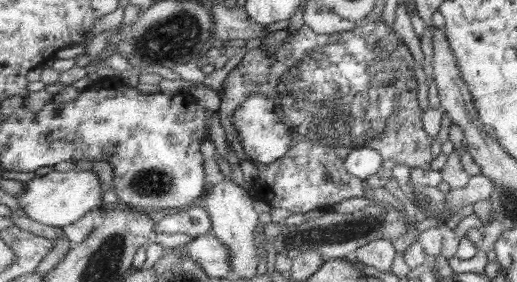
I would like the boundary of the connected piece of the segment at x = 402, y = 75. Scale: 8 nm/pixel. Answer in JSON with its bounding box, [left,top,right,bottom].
[218,16,434,214]

